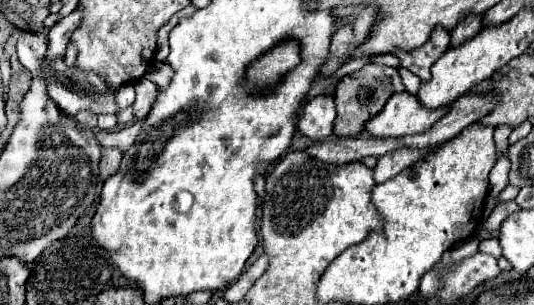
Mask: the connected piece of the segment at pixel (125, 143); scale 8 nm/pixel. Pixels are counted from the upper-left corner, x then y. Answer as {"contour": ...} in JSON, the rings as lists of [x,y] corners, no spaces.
{"contour":[[[135,122],[133,126],[127,126],[117,132],[97,132],[95,138],[101,146],[117,146],[119,150],[127,150],[135,142],[139,130],[141,130],[141,122]]]}

